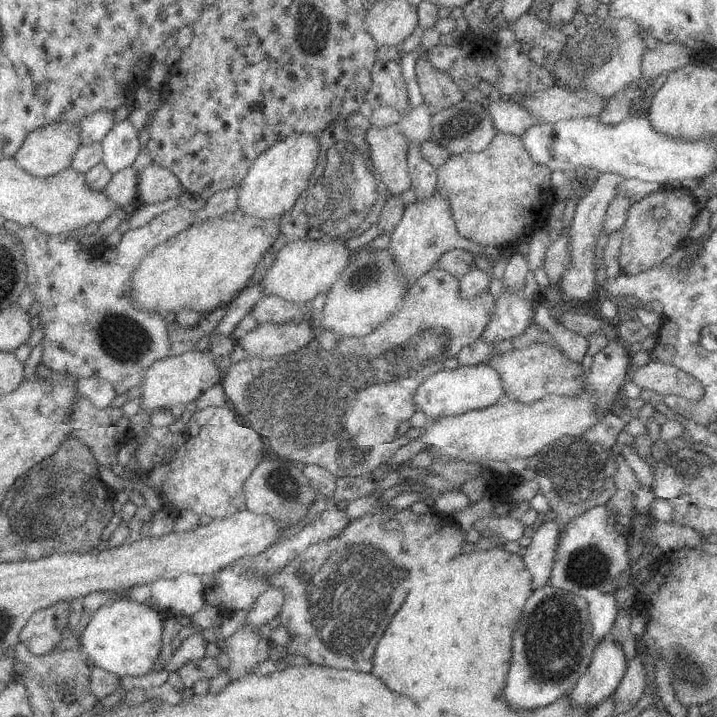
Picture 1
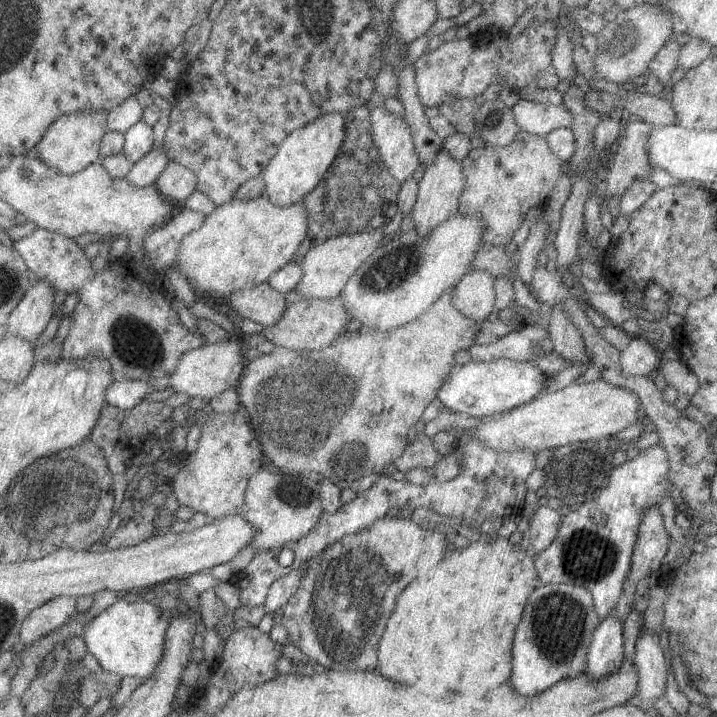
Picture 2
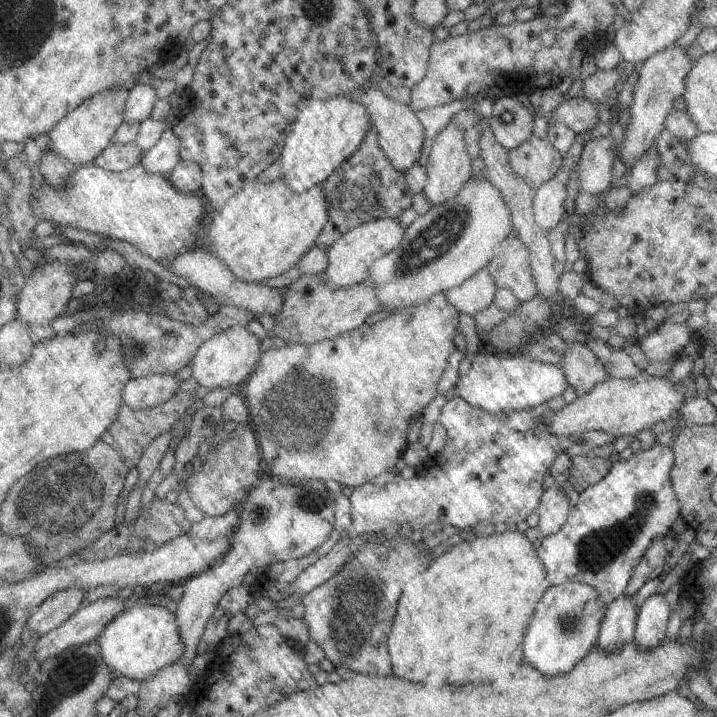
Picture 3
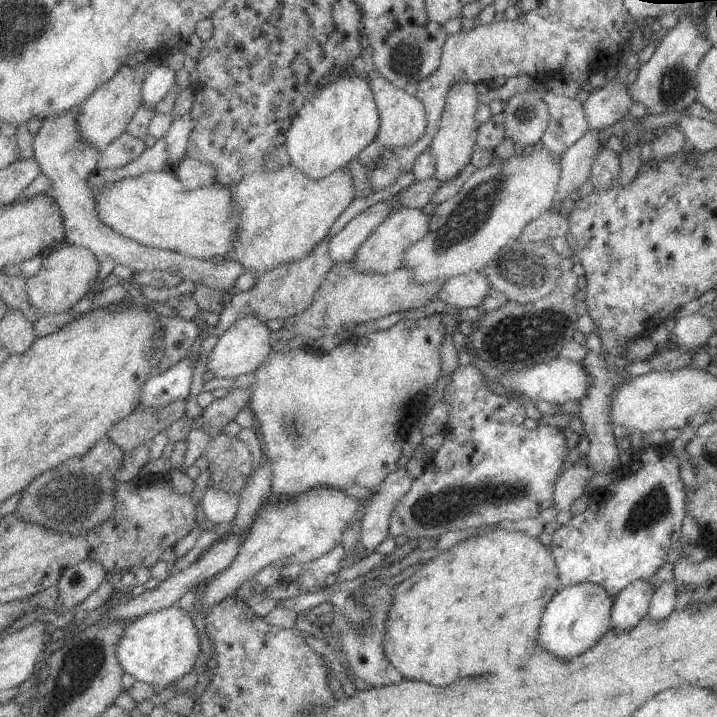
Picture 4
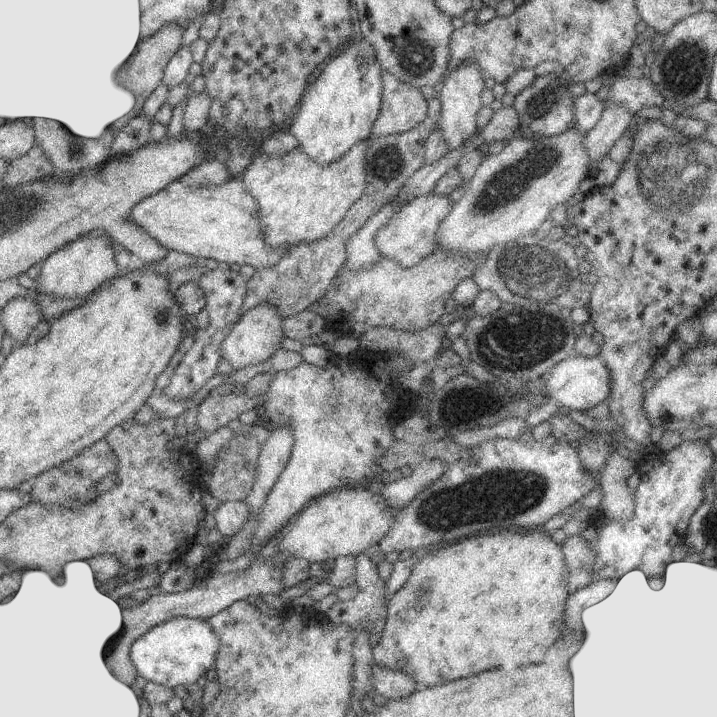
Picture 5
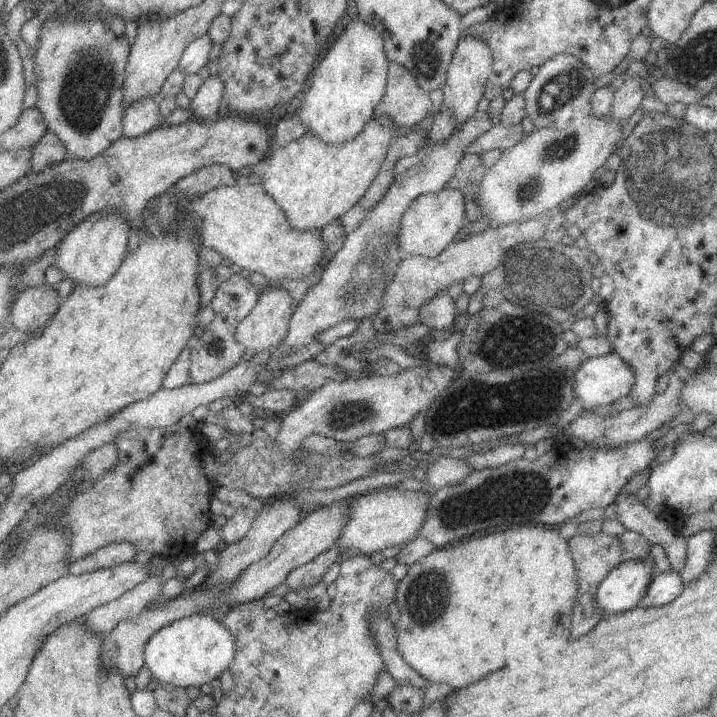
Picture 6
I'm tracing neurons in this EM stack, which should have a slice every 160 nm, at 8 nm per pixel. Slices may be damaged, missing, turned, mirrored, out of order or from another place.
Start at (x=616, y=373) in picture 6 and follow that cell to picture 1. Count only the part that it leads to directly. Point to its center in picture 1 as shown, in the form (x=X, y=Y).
(x=449, y=393)

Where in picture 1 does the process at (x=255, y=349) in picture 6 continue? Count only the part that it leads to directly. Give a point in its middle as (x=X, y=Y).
(x=176, y=380)

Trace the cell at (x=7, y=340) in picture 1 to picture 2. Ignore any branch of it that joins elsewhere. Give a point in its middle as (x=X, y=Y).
(x=30, y=319)

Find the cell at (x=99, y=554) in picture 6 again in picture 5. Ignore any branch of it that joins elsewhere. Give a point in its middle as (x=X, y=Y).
(x=105, y=568)

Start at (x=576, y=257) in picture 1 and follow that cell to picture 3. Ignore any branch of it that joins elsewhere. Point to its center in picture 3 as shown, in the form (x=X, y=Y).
(x=663, y=79)

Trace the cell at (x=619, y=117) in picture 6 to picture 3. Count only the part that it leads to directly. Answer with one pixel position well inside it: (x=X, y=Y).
(x=549, y=203)

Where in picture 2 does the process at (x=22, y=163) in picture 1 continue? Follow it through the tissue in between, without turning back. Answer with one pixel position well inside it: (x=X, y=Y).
(x=72, y=144)

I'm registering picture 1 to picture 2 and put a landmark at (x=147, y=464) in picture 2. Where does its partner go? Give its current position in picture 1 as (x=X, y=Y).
(x=155, y=465)

